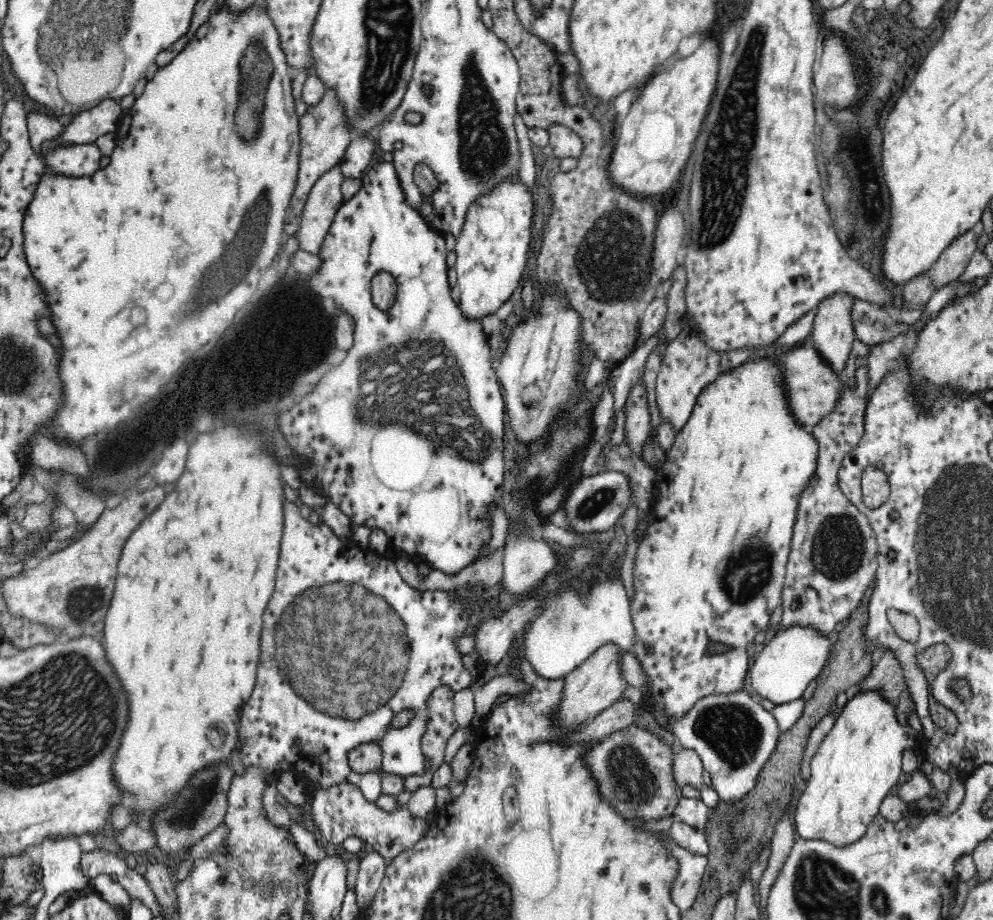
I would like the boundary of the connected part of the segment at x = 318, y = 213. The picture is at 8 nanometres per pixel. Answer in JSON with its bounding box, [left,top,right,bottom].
[298,164,344,252]

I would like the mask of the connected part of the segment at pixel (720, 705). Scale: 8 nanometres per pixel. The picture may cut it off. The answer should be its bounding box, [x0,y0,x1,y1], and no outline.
[642,690,781,802]

